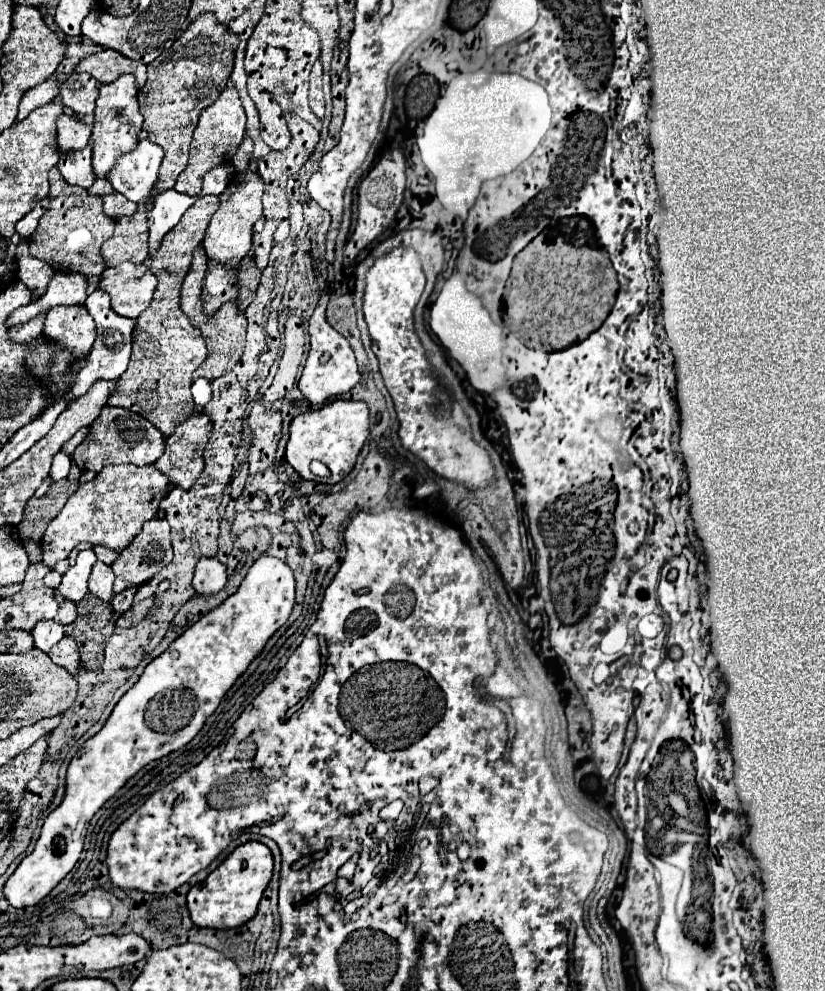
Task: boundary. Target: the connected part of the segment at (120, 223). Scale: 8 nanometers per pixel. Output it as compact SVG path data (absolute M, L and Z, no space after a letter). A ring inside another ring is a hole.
M150 203L138 205L138 211L128 217L120 217L116 221L116 231L102 245L102 257L106 267L116 267L122 261L144 263L148 257L148 225L146 213L150 211Z

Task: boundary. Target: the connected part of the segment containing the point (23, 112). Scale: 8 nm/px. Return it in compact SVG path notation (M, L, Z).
M54 73L52 77L48 77L48 79L46 79L44 83L40 83L38 87L32 87L30 91L26 91L26 95L24 95L22 101L20 101L18 121L26 119L26 117L30 115L30 111L34 111L34 109L50 103L50 101L58 95L58 89L60 89L62 81L64 81L64 77L58 75L58 73Z

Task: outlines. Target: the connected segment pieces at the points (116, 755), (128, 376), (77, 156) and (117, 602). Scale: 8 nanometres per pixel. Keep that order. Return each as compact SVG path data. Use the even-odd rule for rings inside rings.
M262 555L250 567L248 575L232 597L206 613L160 657L146 665L138 683L122 695L102 731L84 743L86 753L70 761L64 801L46 817L34 851L22 859L18 869L4 885L4 897L12 907L24 909L36 905L72 871L82 853L82 841L74 841L78 821L90 821L96 811L144 765L190 743L190 739L194 739L204 727L208 717L218 709L228 689L248 669L254 657L262 653L268 639L286 623L292 607L292 569L276 557ZM146 719L156 719L160 725L174 719L174 733L156 733L146 725Z
M204 195L198 197L196 203L192 207L188 207L188 211L182 215L180 223L164 237L158 253L152 257L150 263L150 271L158 277L158 289L154 293L154 303L148 307L148 311L144 311L136 321L136 329L134 329L134 347L132 347L132 359L128 369L124 371L124 375L118 379L118 391L108 399L108 405L114 407L124 407L130 409L142 417L146 417L154 427L160 429L160 433L164 433L164 437L172 435L174 429L186 421L190 415L194 415L196 405L192 401L192 393L190 393L190 385L192 385L192 373L202 365L202 361L206 359L206 343L202 339L202 333L190 325L190 319L180 311L180 285L192 265L192 253L194 249L202 243L202 237L206 235L206 227L212 219L212 215L218 211L220 199L216 195Z
M86 145L82 151L60 151L60 161L56 167L70 185L80 185L88 189L94 183L90 145Z
M130 587L130 589L126 589L126 591L118 593L118 595L114 595L114 599L112 599L112 607L114 607L114 611L116 611L118 615L122 615L124 611L128 611L128 609L132 607L134 593L136 593L136 589Z

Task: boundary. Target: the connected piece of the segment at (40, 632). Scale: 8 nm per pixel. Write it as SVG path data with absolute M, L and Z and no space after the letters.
M38 621L34 625L34 629L30 631L32 637L34 637L34 647L42 649L44 653L48 653L50 647L56 645L64 637L62 625L56 625L56 627L54 625L56 623L52 623L52 621Z

